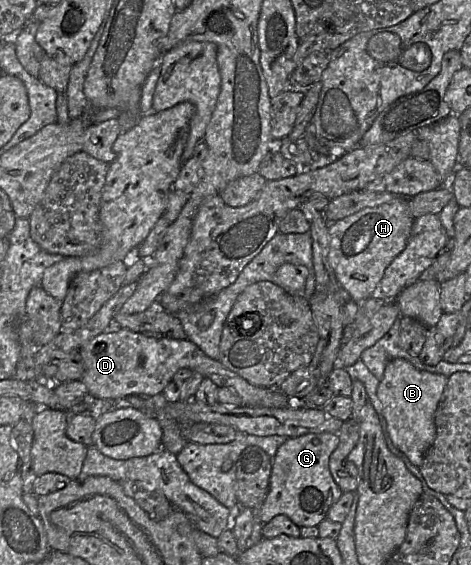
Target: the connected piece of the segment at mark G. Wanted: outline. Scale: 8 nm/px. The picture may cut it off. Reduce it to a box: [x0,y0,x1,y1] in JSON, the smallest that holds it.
[258,433,343,527]

